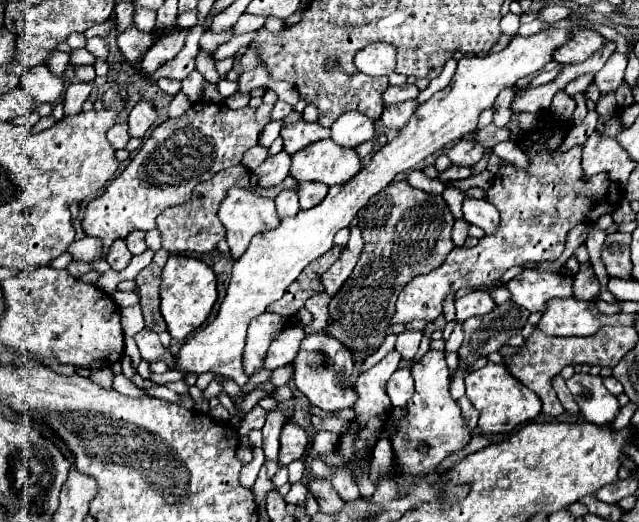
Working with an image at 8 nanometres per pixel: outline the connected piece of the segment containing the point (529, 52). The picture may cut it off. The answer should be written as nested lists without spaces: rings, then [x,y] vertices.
[[[560,20],[548,30],[542,30],[534,36],[512,38],[510,46],[496,54],[486,54],[482,58],[462,58],[458,62],[458,70],[452,82],[444,90],[434,94],[428,102],[420,104],[408,124],[400,128],[386,146],[374,152],[372,160],[352,180],[332,186],[328,196],[316,208],[300,210],[294,218],[284,218],[278,228],[252,238],[250,246],[232,268],[226,298],[220,304],[220,314],[216,314],[214,322],[206,324],[182,344],[182,348],[174,356],[174,368],[170,370],[182,374],[216,372],[232,378],[238,386],[244,386],[248,382],[248,376],[244,374],[242,352],[250,320],[262,314],[268,304],[280,300],[286,288],[298,278],[298,274],[312,260],[316,260],[334,246],[336,232],[350,226],[356,212],[366,206],[374,194],[394,182],[396,174],[412,170],[418,162],[422,162],[448,142],[460,140],[464,138],[464,134],[472,132],[478,124],[480,112],[494,104],[498,92],[506,86],[514,86],[518,78],[536,74],[544,64],[548,64],[552,60],[552,52],[560,44],[564,44],[564,40],[568,40],[568,32],[574,28],[578,28],[576,22]]]

